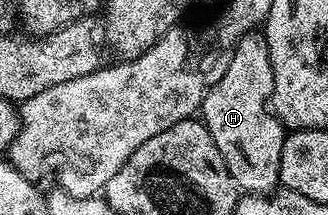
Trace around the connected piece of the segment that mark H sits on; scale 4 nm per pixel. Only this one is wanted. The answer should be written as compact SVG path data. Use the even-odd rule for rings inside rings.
M253 31L239 38L233 46L234 54L226 65L226 70L218 77L218 82L207 88L206 96L200 108L200 120L206 130L212 135L220 155L224 155L226 170L232 175L234 184L239 190L250 195L269 195L279 188L278 172L280 171L280 151L286 142L284 126L274 116L271 105L274 95L274 80L272 79L272 63L270 48L261 32Z

